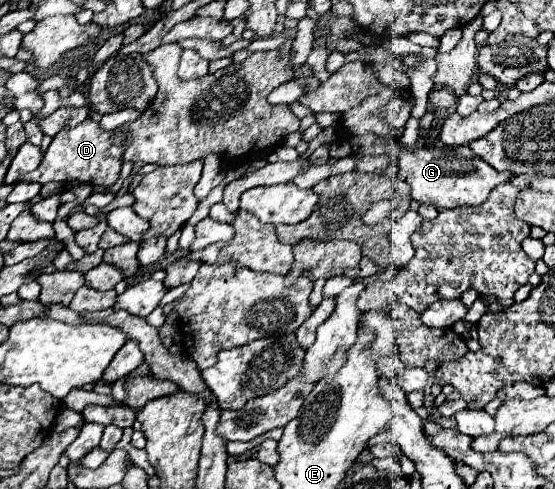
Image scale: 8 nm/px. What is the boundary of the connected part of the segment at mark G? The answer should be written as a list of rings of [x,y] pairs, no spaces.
[[[425,145],[421,149],[415,149],[413,153],[399,153],[399,177],[411,187],[411,199],[417,199],[419,203],[431,203],[437,209],[443,207],[477,207],[481,205],[489,193],[515,177],[513,171],[497,171],[489,163],[485,163],[481,157],[477,157],[467,145]]]

